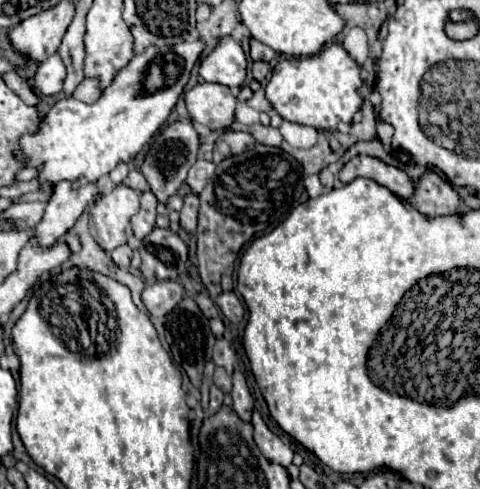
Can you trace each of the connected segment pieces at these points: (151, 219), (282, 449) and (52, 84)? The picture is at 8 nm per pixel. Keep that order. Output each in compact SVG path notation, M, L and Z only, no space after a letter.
M152 191L140 195L140 211L132 217L132 229L138 239L144 239L156 227L156 205Z
M258 411L252 413L252 425L254 425L254 441L260 447L262 455L274 463L280 463L288 467L292 463L292 448L288 442L274 435Z
M56 53L56 55L48 57L44 63L40 63L40 67L36 71L34 89L40 95L52 97L62 91L64 77L66 77L66 67L64 67L64 63L60 63L60 55Z

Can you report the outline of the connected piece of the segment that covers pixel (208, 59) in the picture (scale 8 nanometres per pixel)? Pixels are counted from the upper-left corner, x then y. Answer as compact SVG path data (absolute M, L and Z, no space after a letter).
M220 37L212 53L208 53L198 69L200 77L226 87L240 87L246 79L246 55L232 37Z

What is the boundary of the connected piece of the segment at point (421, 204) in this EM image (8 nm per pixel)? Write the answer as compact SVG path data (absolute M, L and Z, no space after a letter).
M428 169L418 179L418 187L414 189L412 199L414 199L414 207L428 217L460 213L462 207L462 201L454 191L454 187L432 169Z

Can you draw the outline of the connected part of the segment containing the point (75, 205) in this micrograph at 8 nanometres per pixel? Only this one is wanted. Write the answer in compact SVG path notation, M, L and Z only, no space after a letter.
M58 183L54 187L52 197L48 199L44 217L34 227L32 237L38 247L50 247L58 237L72 229L76 219L82 215L86 205L98 195L98 185L90 183L88 187L80 187L80 191L72 191L70 183Z

